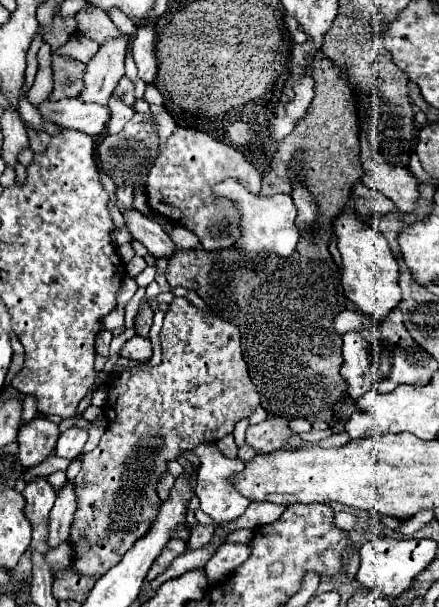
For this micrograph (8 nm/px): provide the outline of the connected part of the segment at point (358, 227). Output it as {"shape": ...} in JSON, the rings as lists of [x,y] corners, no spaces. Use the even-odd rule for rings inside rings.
{"shape":[[[342,212],[334,222],[334,234],[338,238],[338,250],[342,254],[342,288],[344,296],[356,306],[358,312],[372,316],[374,320],[384,320],[394,308],[398,308],[402,292],[398,286],[398,264],[386,238],[362,222],[354,212]]]}

